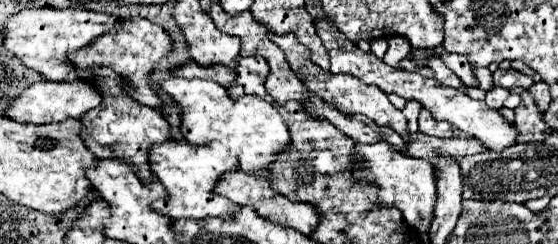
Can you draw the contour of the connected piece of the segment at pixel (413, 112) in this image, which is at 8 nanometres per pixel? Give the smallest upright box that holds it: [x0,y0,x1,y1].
[403,103,421,133]

